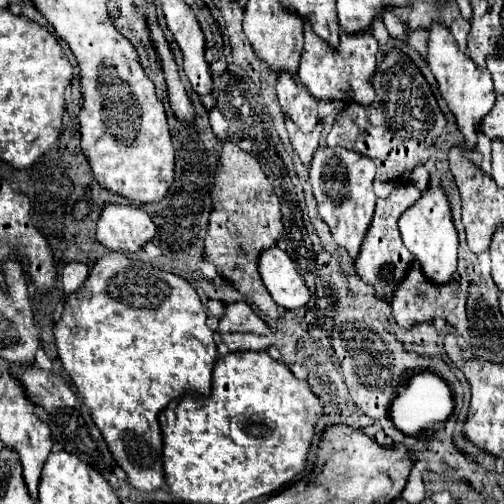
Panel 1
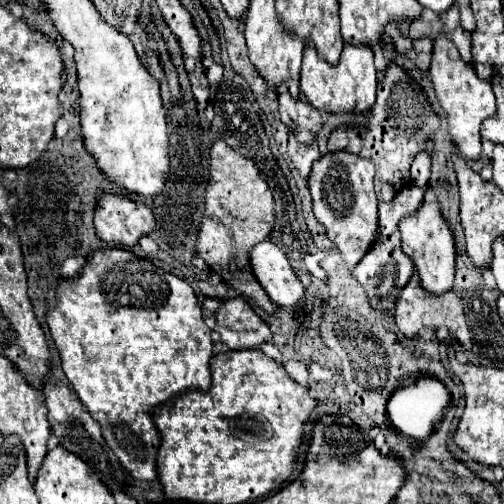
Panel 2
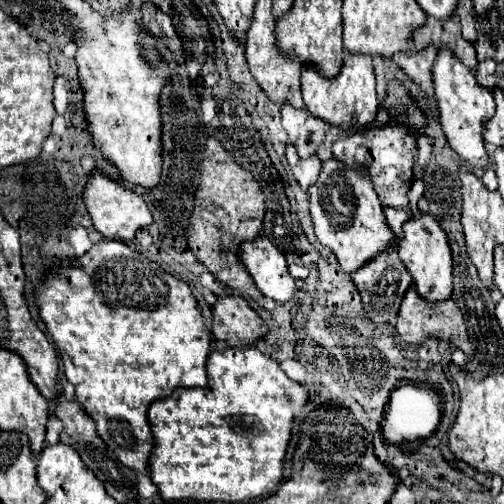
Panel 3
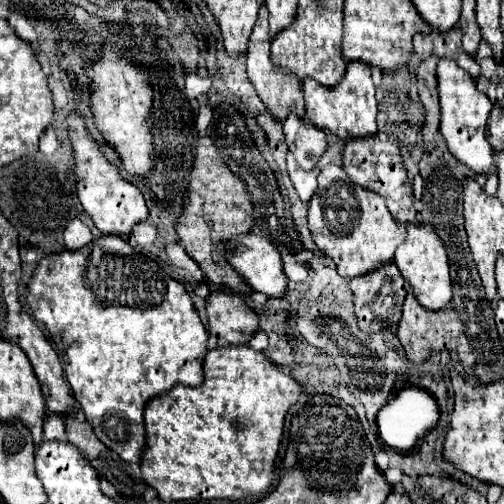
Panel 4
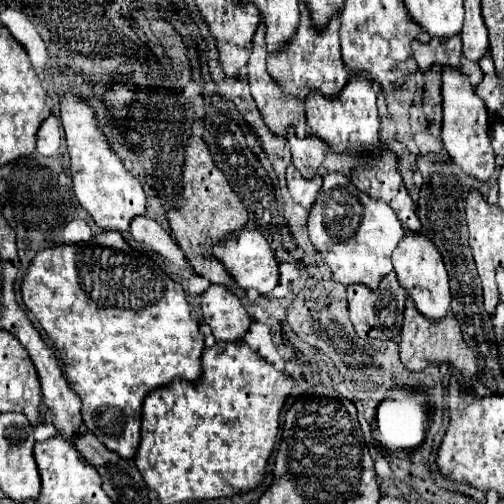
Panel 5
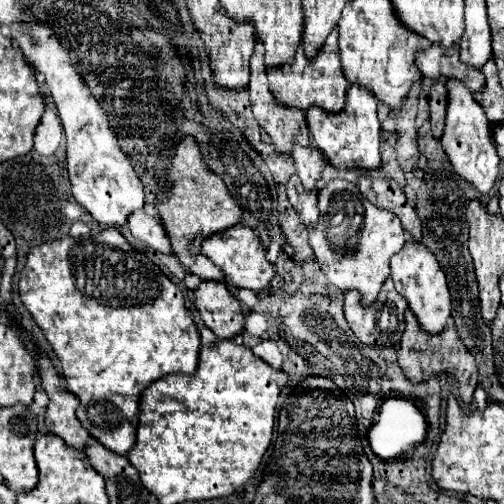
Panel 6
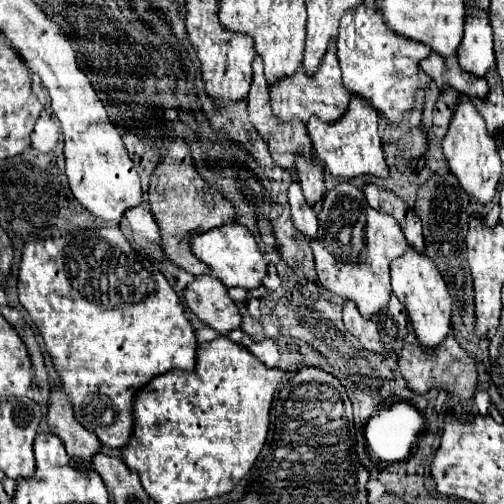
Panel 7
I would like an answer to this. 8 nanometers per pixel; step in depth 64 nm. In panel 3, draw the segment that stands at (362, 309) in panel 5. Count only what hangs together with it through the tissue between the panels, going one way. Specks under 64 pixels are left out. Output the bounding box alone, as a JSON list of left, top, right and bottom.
[352,206,412,324]

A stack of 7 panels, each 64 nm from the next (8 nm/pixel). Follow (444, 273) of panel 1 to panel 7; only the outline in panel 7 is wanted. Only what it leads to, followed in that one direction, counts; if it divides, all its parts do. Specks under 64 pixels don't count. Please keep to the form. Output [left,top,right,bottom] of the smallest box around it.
[390,246,452,348]

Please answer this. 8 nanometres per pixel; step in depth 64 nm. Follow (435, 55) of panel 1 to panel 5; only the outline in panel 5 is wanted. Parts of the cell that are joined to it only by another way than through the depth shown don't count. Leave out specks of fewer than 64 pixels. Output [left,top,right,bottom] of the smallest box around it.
[442,68,496,180]

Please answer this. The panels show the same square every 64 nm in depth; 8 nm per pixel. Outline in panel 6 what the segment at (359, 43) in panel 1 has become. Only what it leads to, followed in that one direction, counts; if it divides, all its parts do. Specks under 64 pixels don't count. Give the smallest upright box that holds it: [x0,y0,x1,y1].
[306,88,380,168]

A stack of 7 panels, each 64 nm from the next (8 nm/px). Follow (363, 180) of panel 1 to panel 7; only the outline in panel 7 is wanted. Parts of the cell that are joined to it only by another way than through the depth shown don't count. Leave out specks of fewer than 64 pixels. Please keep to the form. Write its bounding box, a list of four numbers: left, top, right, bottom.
[310,182,408,318]

